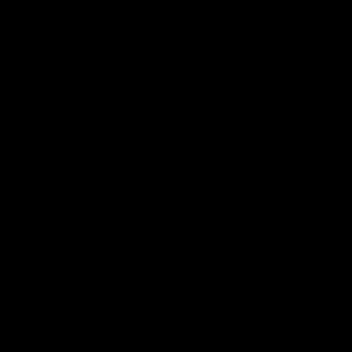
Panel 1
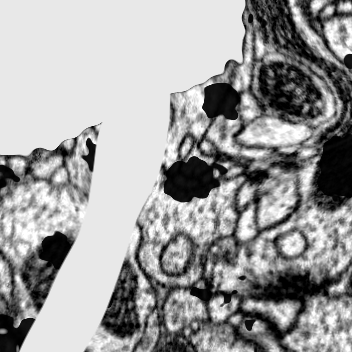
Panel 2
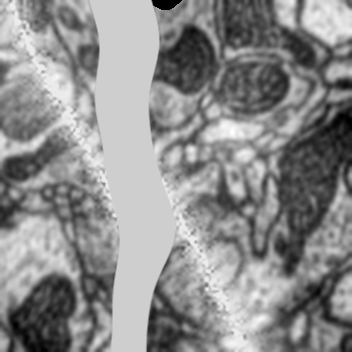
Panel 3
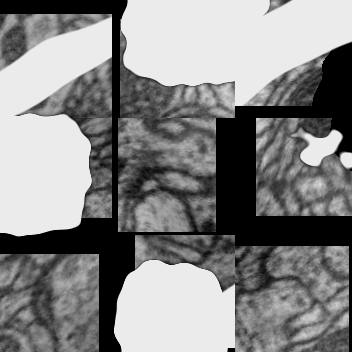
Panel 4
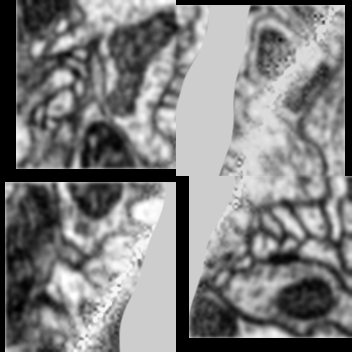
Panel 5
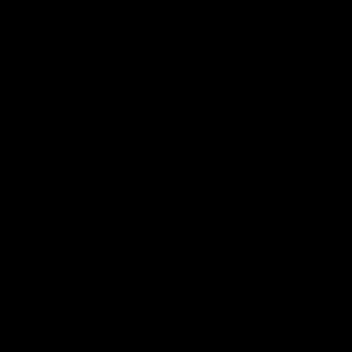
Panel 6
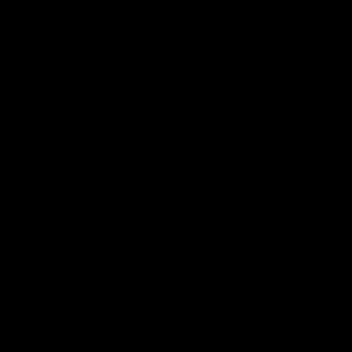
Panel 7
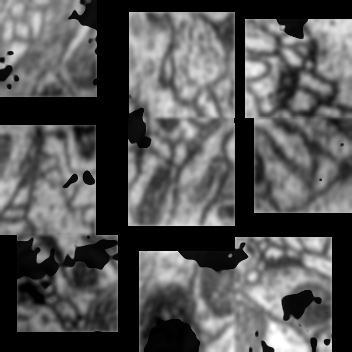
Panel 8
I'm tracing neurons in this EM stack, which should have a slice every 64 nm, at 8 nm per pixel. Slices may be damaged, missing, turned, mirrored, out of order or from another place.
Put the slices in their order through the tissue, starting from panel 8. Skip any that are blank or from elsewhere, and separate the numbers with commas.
8, 5, 2, 3, 4

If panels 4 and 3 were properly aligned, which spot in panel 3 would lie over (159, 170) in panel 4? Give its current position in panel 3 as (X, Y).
(294, 324)

